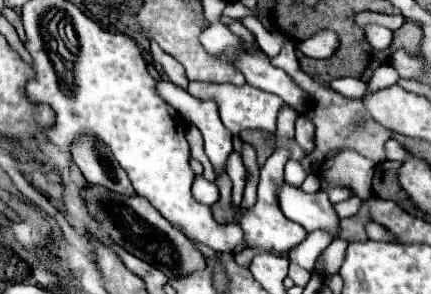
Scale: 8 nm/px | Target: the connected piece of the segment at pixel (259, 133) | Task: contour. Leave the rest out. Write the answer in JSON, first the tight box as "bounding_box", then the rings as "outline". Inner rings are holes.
{"bounding_box":[241,130,273,166],"outline":[[[243,130],[243,132],[241,132],[241,138],[257,150],[257,164],[263,166],[265,160],[267,160],[267,158],[271,156],[271,152],[273,152],[273,148],[271,148],[271,138],[273,138],[273,134],[263,132],[263,130]]]}

